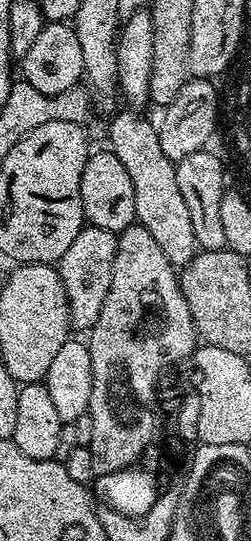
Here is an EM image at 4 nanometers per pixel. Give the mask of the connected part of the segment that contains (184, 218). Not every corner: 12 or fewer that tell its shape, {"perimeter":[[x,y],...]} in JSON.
{"perimeter":[[113,113],[109,151],[132,174],[135,221],[180,270],[200,250],[158,129]]}

